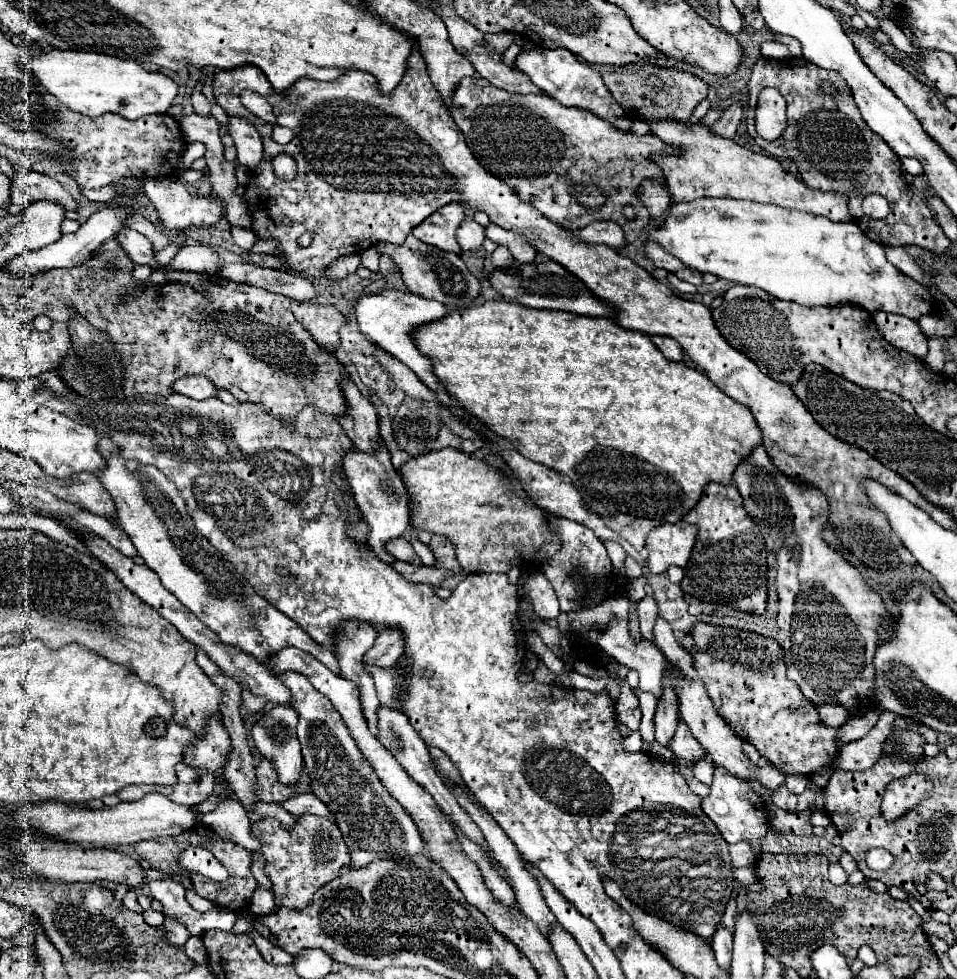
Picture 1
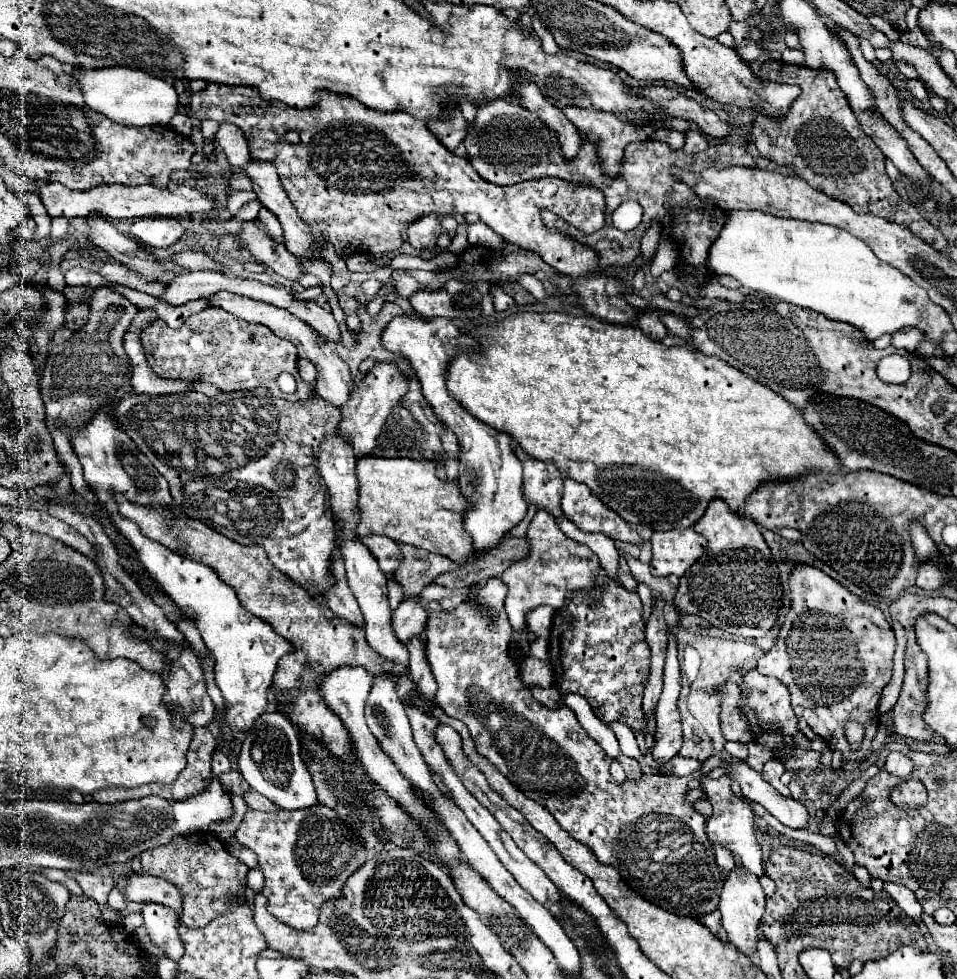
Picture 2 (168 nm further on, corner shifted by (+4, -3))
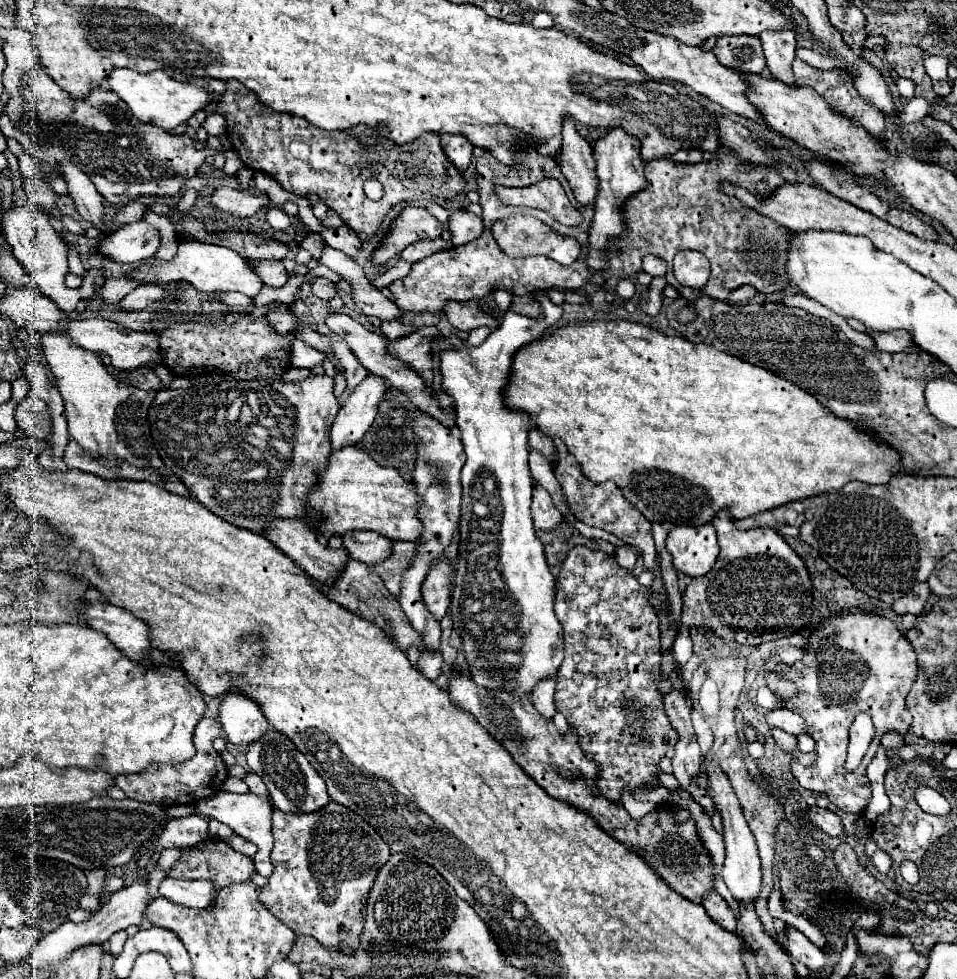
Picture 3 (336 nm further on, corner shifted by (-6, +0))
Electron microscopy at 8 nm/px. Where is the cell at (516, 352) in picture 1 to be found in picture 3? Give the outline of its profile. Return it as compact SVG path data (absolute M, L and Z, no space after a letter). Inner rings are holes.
M594 320L594 322L568 324L562 328L556 328L546 338L540 338L522 346L512 358L512 370L502 392L504 392L502 394L504 404L508 408L512 408L514 412L528 414L530 418L534 418L536 428L546 438L552 438L552 440L558 438L566 444L568 452L578 460L588 480L596 484L614 480L622 496L628 498L628 502L634 504L650 522L702 526L710 522L722 508L732 510L732 518L746 518L758 512L782 506L792 500L816 496L828 490L840 490L850 480L862 480L866 484L884 484L894 474L894 468L900 466L900 454L896 450L882 446L878 442L872 442L868 434L860 434L860 430L856 430L852 422L830 414L824 406L820 406L820 402L816 402L808 392L800 390L796 384L782 380L776 374L764 368L758 368L754 364L748 364L740 358L728 356L726 352L720 352L708 344L694 344L682 336L672 338L672 336L660 334L650 326L628 322L628 320L612 320L612 322Z

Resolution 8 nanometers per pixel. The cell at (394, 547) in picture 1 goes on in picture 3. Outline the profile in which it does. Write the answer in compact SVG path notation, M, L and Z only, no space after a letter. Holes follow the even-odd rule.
M348 532L342 538L350 556L368 566L384 562L392 554L392 540L376 532Z

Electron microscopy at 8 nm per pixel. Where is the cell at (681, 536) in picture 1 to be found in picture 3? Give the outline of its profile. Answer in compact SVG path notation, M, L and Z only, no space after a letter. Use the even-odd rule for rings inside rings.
M676 526L666 538L666 548L672 554L672 564L686 576L704 576L718 558L716 530L704 526Z

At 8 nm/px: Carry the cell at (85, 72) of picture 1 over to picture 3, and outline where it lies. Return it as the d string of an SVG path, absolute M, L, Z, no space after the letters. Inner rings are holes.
M114 68L106 80L108 80L106 84L110 86L110 90L128 104L128 108L140 122L160 126L164 130L172 130L176 126L184 124L192 114L196 114L210 102L210 96L204 88L178 82L178 80L166 76L162 70L150 72L150 74L140 74L130 68Z

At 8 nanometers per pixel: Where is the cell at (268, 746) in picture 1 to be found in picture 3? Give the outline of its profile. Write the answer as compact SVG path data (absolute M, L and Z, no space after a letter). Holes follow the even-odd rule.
M268 730L260 740L252 742L250 750L246 752L246 760L250 770L256 772L268 786L272 804L276 808L284 812L314 812L330 802L324 780L306 762L306 756L296 750L292 742L288 742L286 734L276 734L276 730Z

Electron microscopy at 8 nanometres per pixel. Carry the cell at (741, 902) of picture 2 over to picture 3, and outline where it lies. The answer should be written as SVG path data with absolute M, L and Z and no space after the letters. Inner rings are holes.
M708 756L704 760L704 772L710 778L710 792L712 792L712 798L714 798L716 808L722 814L722 824L724 824L726 862L722 866L722 878L724 878L728 890L732 892L732 896L734 896L734 900L738 904L744 904L744 906L754 904L756 898L760 896L760 890L762 890L762 864L760 864L760 856L758 856L758 848L756 848L754 836L752 836L752 832L750 832L750 828L748 828L748 824L744 820L740 802L738 802L738 798L736 798L730 782L728 782L726 774Z

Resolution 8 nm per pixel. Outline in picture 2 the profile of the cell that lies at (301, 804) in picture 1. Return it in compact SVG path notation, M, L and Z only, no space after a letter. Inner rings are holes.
M250 789L250 791L244 793L244 801L248 803L250 809L258 809L258 811L278 811L276 805L272 805L266 797L262 797L260 793L256 793L254 789ZM268 803L270 803L270 807L268 807Z

